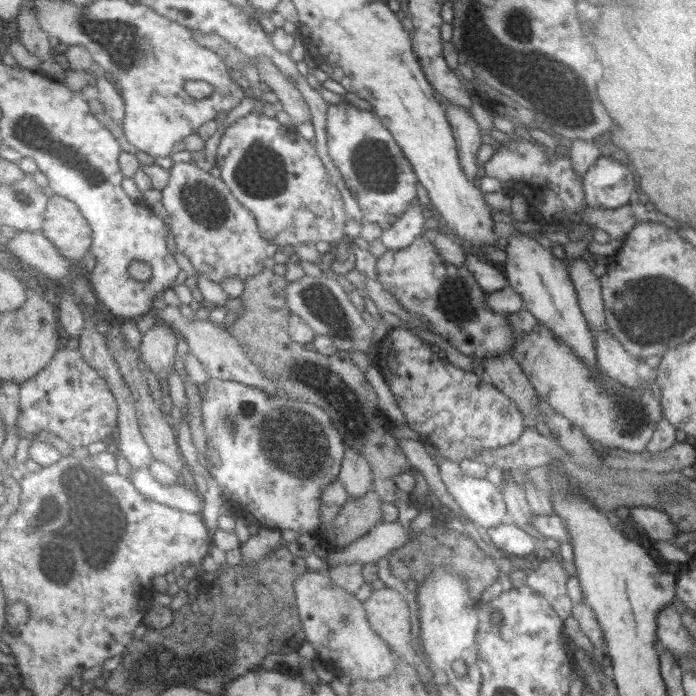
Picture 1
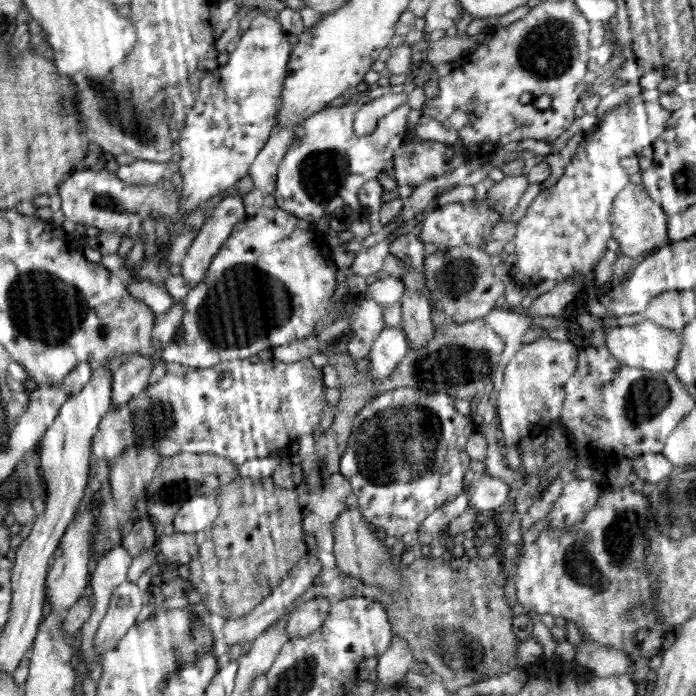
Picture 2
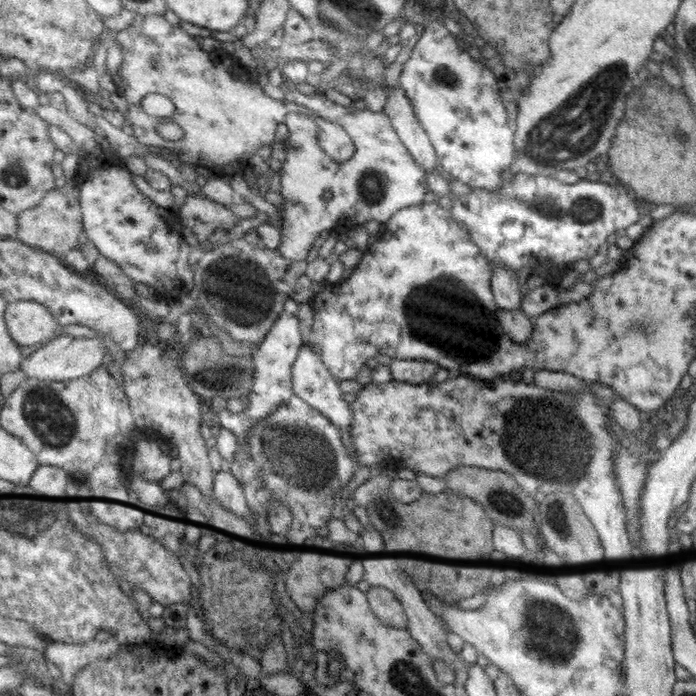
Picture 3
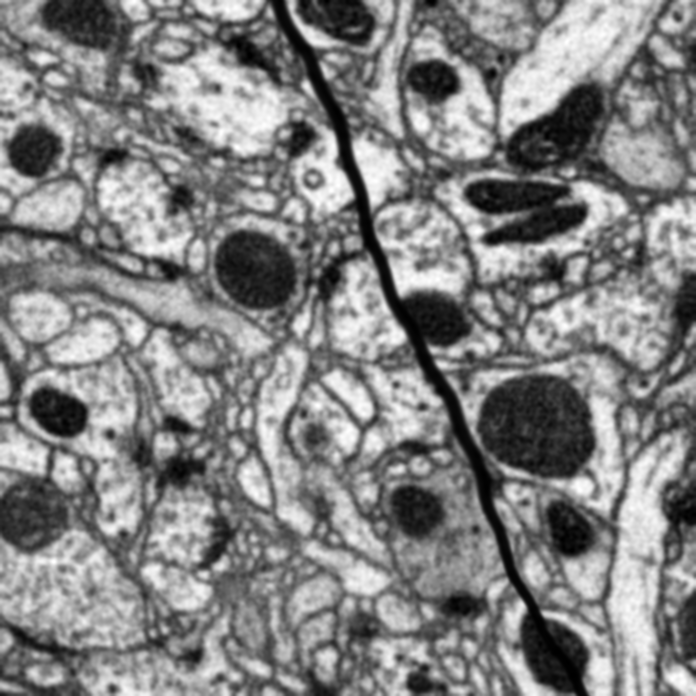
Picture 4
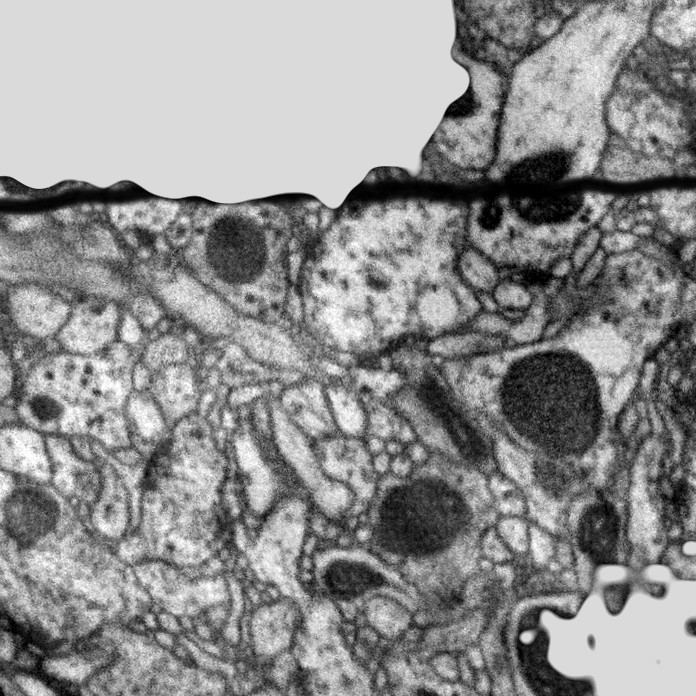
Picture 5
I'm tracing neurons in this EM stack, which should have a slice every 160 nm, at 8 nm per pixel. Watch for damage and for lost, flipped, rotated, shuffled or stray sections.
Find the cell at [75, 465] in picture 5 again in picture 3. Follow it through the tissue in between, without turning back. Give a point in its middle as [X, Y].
[51, 482]

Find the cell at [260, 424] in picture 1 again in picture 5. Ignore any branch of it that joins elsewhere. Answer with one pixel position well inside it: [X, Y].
[308, 406]

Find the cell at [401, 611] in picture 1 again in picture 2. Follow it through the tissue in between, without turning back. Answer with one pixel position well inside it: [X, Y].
[303, 622]

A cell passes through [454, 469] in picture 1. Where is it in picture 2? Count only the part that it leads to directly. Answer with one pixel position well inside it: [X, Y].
[197, 515]

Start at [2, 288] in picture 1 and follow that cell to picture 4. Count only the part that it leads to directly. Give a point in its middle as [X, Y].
[38, 314]

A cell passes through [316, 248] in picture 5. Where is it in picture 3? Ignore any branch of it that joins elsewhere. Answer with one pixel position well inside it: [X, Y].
[422, 290]

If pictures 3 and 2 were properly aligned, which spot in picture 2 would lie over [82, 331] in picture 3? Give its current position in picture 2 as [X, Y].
[612, 322]

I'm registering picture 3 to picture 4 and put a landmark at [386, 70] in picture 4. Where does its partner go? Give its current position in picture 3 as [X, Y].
[400, 68]

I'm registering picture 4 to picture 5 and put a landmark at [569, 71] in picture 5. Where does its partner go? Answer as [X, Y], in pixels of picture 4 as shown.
[559, 61]

